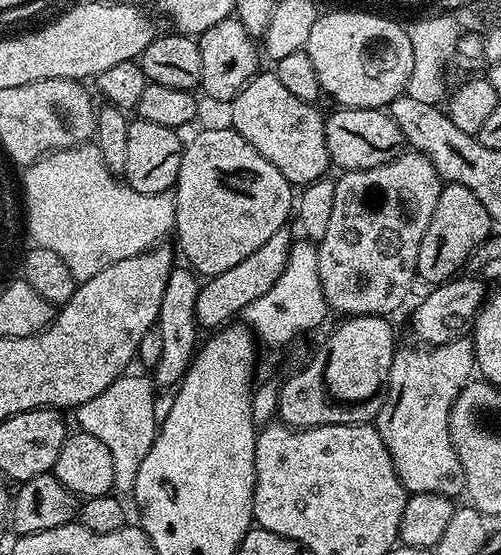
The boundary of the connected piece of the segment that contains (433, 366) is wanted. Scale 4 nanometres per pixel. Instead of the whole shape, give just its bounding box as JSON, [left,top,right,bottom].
[375,336,475,498]

